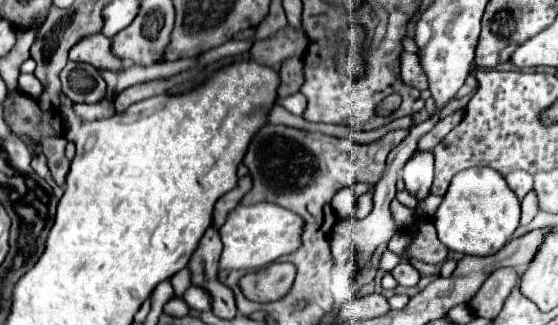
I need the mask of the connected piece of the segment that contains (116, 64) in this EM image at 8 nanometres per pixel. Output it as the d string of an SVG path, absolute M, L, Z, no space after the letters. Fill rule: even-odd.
M93 34L93 36L87 36L85 40L79 40L69 50L69 60L87 62L95 68L107 68L113 72L123 70L123 62L111 52L111 40L105 38L103 34Z

